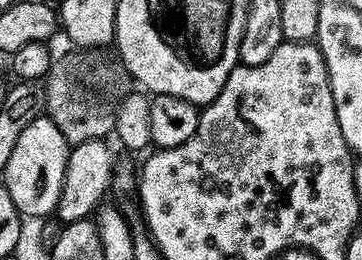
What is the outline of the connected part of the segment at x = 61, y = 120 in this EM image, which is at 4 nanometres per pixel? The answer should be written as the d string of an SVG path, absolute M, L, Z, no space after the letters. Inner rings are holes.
M70 48L67 54L62 54L59 58L57 55L51 61L50 71L44 79L44 89L46 91L45 117L50 118L52 124L56 124L56 128L60 128L64 140L70 147L74 147L84 144L85 141L96 141L113 135L116 112L122 101L132 92L132 79L117 53L106 48Z

